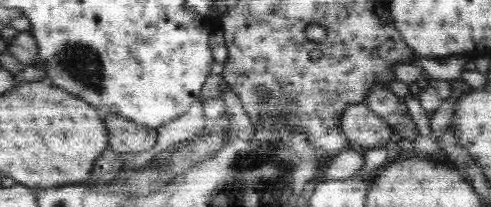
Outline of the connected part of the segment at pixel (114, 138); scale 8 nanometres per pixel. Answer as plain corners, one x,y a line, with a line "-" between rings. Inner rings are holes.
108,115
104,122
109,145
121,155
151,151
157,142
157,128
137,125
116,115

